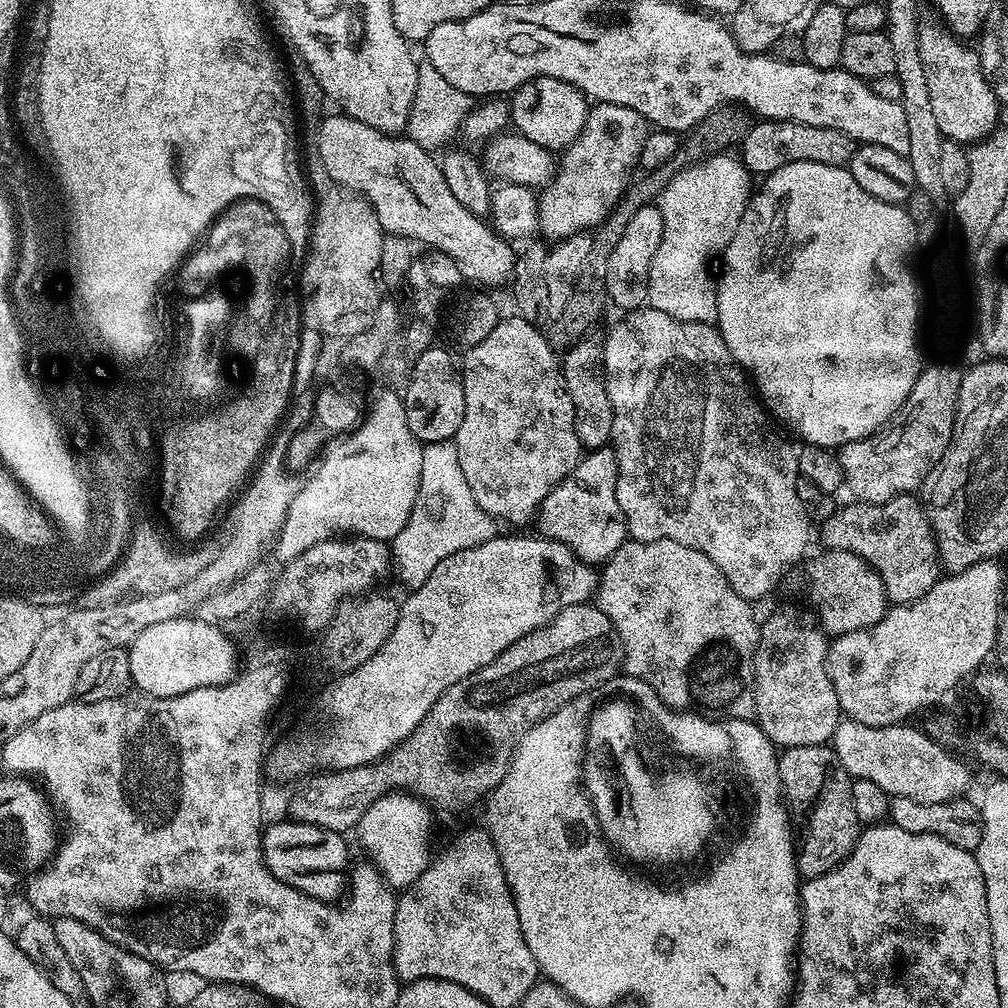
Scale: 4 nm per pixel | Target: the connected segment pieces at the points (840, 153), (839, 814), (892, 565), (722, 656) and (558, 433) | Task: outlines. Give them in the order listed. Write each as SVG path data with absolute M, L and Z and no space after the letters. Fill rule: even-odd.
M761 119L742 143L742 159L753 174L767 174L790 162L822 162L822 166L845 167L852 159L854 142L842 130L806 126L793 120ZM760 172L760 173L759 173Z
M819 744L818 746L794 746L793 748L785 748L779 753L780 761L778 762L778 774L780 775L780 785L784 788L784 798L788 805L788 811L791 819L794 821L795 827L798 829L798 843L796 844L796 870L801 877L811 878L813 876L821 876L830 870L837 868L854 850L856 839L860 837L862 825L858 814L854 810L854 802L852 801L852 781L853 777L848 775L848 771L841 766L836 760L836 751L831 746Z
M915 495L896 496L884 504L865 504L851 502L845 508L837 507L832 516L819 526L820 540L828 550L846 550L858 554L877 572L884 583L884 592L892 604L909 604L912 600L924 596L930 586L941 579L942 568L936 555L936 540L932 537L932 528L924 516L921 501Z
M629 538L625 540L622 546L618 546L618 550L614 550L611 558L604 561L602 567L599 569L598 583L594 593L594 603L597 608L602 610L602 614L606 614L606 618L610 618L610 622L618 634L620 645L624 651L623 671L629 676L645 680L660 695L661 701L669 707L682 710L693 708L703 710L708 714L714 714L710 712L717 712L717 717L727 718L729 720L752 720L755 717L754 654L758 646L758 638L760 637L760 624L758 623L758 619L756 620L755 614L752 613L753 605L749 601L743 600L732 589L730 582L722 574L722 570L718 570L718 566L714 566L714 562L710 562L710 558L706 558L704 552L694 550L690 546L682 546L682 542L674 542L673 540L642 542L641 540Z
M519 314L505 315L494 326L486 339L469 347L464 352L464 364L462 360L462 375L464 378L464 397L466 398L466 410L462 414L462 426L458 426L454 443L458 450L458 462L462 465L462 474L466 474L466 482L470 482L470 490L474 490L474 498L478 498L478 506L486 510L497 521L505 520L508 524L524 524L533 519L537 513L541 502L550 494L554 486L558 486L578 466L582 458L580 439L574 426L574 402L570 402L568 388L564 385L564 374L561 361L558 356L552 353L552 348L548 345L548 340L543 336L541 329L535 324L526 322Z

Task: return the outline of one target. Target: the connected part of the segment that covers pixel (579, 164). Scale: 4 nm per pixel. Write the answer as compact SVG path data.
M593 103L588 110L588 117L582 130L569 148L563 149L558 167L554 175L539 193L539 235L549 236L552 242L566 241L579 237L589 230L599 228L600 224L611 214L624 191L633 179L632 167L640 164L640 155L648 137L650 125L638 110L630 110L630 106L617 104Z

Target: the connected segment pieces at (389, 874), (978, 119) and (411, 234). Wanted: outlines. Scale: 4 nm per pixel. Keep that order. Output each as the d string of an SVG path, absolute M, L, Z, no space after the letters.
M389 794L378 798L357 822L355 835L360 835L367 859L380 872L389 888L403 890L424 873L430 859L428 843L432 840L433 809L425 801L407 794Z
M921 23L918 34L918 50L926 70L926 90L930 90L930 110L934 110L938 130L945 138L977 142L998 128L1001 103L984 76L979 51L975 47L967 48L964 45L967 43L951 28L940 24Z
M343 114L325 115L320 122L319 131L314 136L316 141L316 152L320 155L320 164L324 167L326 175L332 179L333 185L341 188L348 188L351 192L361 192L364 199L372 205L372 209L376 212L376 217L380 223L381 228L385 233L390 236L405 236L411 240L416 241L417 245L427 246L429 249L445 252L450 258L454 258L454 262L458 262L458 270L461 277L465 281L473 280L476 284L485 284L485 289L500 288L503 286L511 285L512 281L516 279L517 265L518 265L518 252L517 249L512 249L513 246L496 228L493 227L487 219L481 218L473 214L470 210L466 210L466 206L462 206L462 202L458 202L458 198L454 198L454 194L450 194L450 186L446 186L446 178L442 174L437 157L431 151L422 146L418 146L413 140L408 139L404 134L393 134L390 132L383 132L382 130L374 130L374 126L366 126L366 122L358 122L353 116L346 116Z

